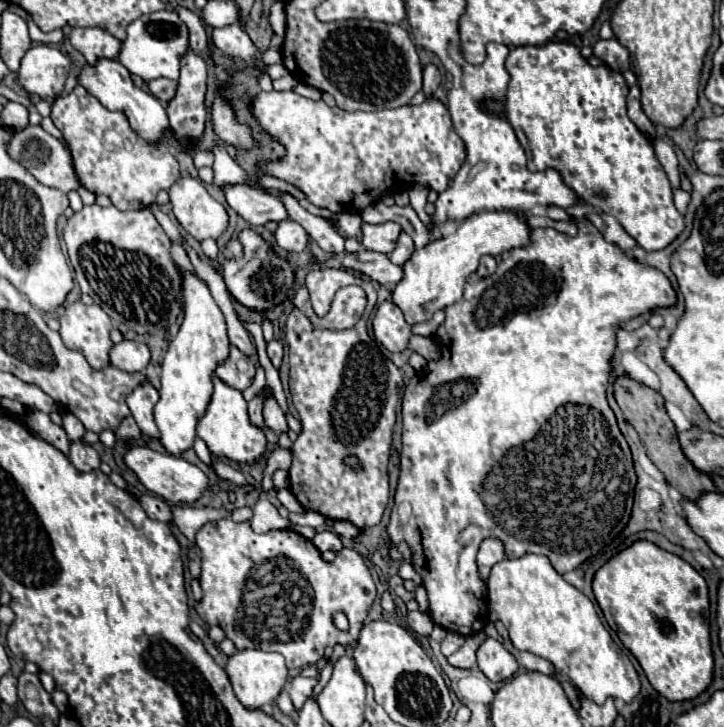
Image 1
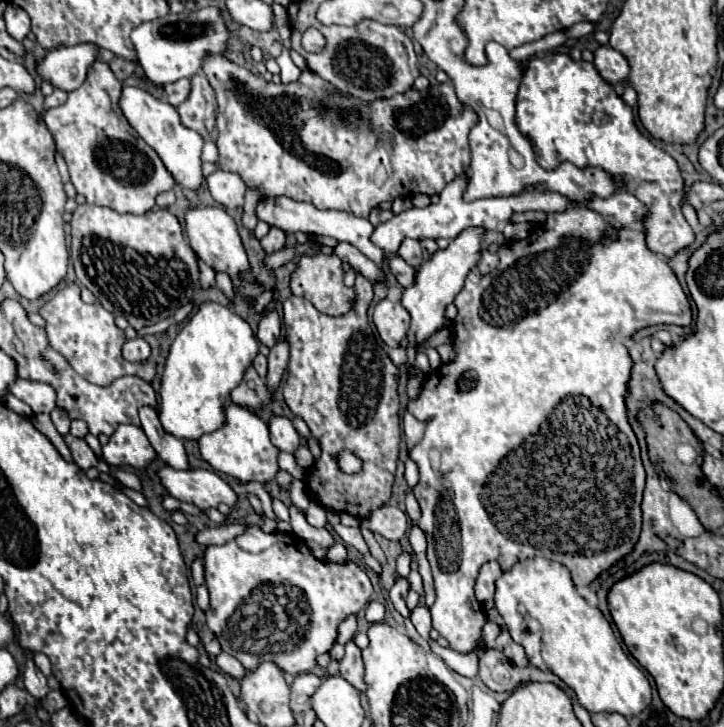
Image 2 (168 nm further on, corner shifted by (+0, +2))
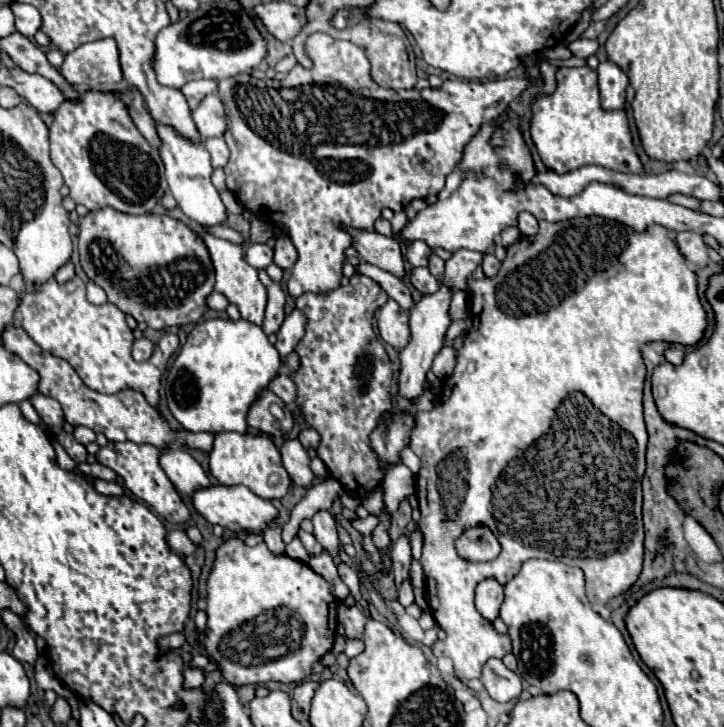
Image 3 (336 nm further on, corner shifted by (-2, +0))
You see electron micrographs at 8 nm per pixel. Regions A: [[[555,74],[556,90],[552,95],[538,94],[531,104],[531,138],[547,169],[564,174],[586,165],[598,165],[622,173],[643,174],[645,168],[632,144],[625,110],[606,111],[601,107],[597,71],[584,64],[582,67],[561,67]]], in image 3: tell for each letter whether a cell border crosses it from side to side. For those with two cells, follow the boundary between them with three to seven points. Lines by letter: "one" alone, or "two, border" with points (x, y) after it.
A: one

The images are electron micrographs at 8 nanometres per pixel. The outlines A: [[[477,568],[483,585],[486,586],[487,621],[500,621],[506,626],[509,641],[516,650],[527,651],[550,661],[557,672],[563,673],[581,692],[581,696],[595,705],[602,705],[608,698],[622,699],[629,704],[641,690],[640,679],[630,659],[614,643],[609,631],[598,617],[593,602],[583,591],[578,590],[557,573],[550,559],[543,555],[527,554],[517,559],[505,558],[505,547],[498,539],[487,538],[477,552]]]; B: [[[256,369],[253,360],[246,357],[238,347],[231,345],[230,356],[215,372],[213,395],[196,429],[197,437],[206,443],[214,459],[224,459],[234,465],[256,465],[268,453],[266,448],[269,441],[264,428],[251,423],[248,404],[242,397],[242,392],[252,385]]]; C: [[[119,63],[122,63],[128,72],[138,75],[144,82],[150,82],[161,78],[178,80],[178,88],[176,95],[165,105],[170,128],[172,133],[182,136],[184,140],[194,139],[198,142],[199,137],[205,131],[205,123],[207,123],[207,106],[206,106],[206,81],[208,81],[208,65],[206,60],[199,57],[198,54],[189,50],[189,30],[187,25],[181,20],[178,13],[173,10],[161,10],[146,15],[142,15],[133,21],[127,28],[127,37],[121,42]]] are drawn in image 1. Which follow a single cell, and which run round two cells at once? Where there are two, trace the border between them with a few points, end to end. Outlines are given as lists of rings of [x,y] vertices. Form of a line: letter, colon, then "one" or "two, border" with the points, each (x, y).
A: two, border (504, 559), (500, 560), (490, 570), (486, 586)
B: two, border (215, 376), (225, 384), (241, 392)
C: two, border (188, 49), (181, 58), (179, 77), (176, 79)

